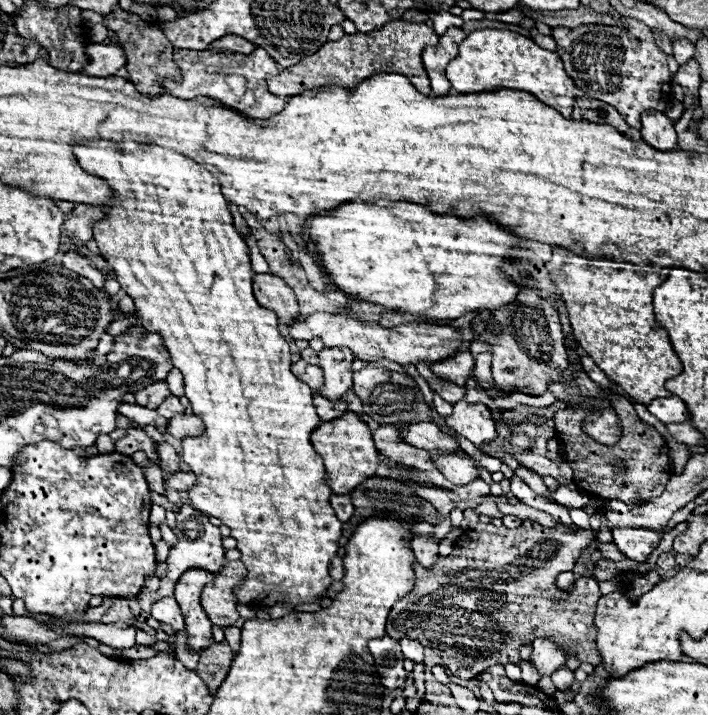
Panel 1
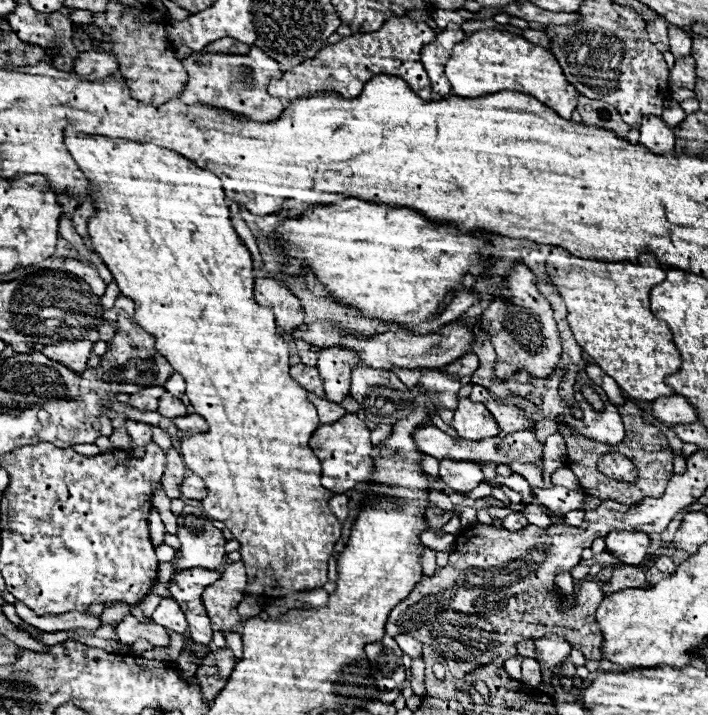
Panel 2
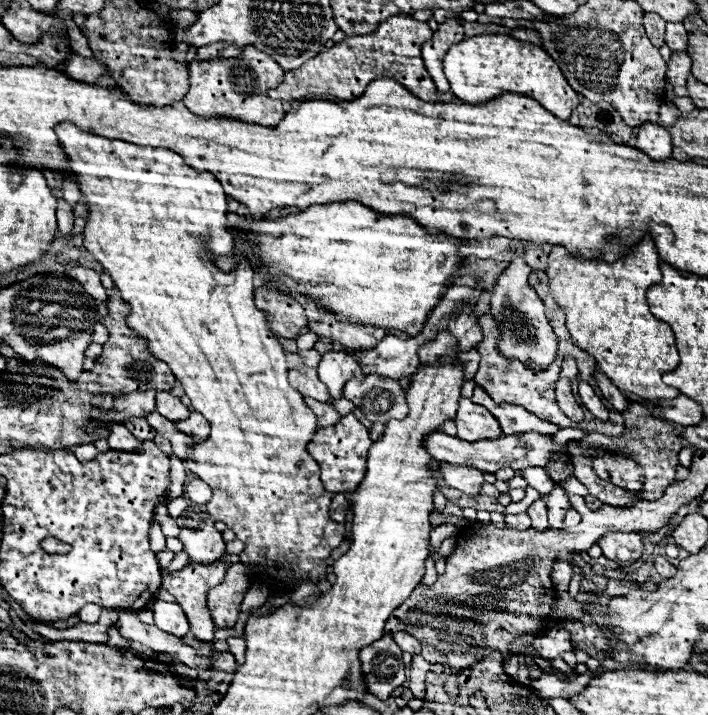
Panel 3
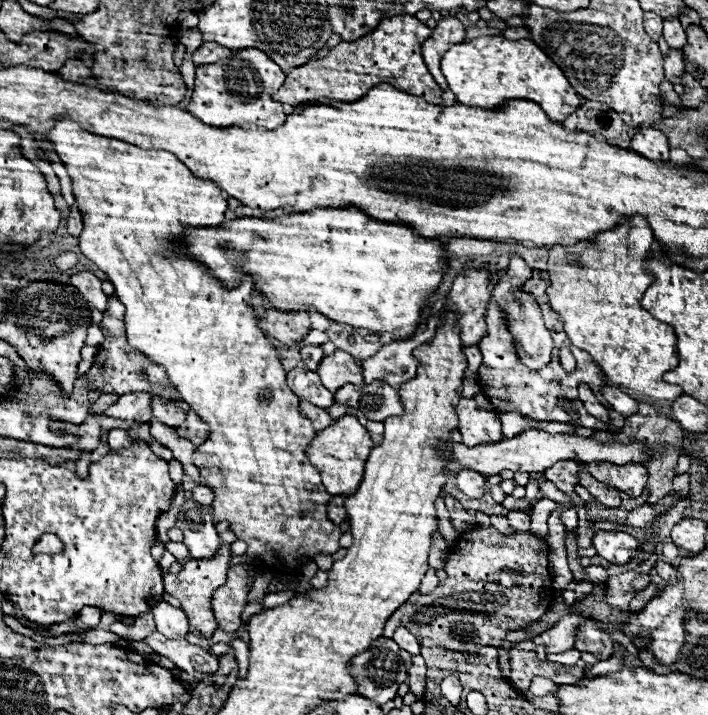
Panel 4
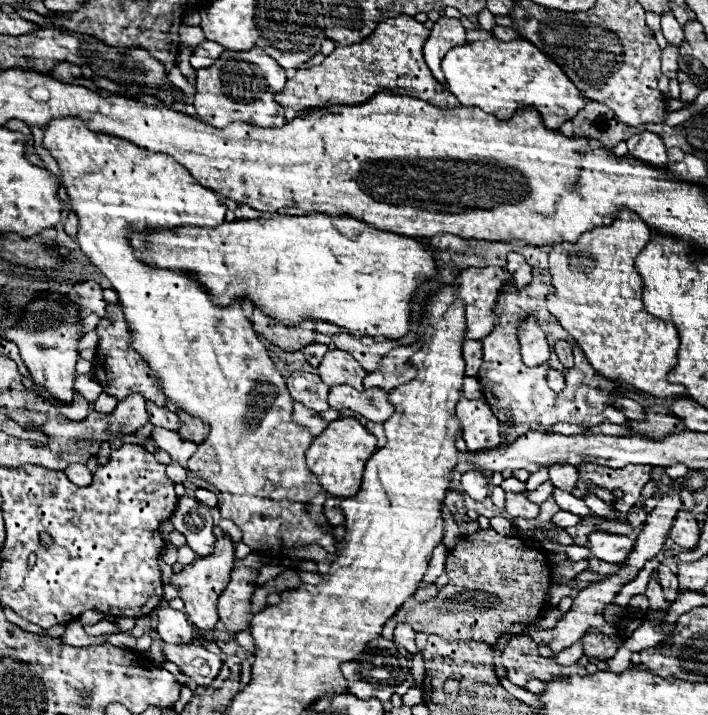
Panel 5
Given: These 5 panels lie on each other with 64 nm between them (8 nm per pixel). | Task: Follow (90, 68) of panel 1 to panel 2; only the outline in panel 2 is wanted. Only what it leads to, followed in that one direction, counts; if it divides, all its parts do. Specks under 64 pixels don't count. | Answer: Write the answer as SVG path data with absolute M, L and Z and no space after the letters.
M88 50L80 52L74 72L84 80L102 80L118 70L118 60L108 50Z

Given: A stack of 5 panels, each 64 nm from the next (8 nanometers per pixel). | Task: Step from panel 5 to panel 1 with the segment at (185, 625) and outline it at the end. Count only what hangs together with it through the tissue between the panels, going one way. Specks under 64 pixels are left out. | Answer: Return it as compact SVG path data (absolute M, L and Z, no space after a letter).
M160 598L158 602L152 604L152 612L150 612L158 622L164 622L168 626L172 626L176 632L184 630L184 618L180 614L180 608L176 604L174 598Z

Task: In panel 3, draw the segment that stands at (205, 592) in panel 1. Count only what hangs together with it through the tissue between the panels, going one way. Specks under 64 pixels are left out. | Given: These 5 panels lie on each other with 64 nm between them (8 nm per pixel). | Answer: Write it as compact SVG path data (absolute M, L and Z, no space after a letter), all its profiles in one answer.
M232 564L228 566L224 580L212 590L208 590L206 596L208 610L218 628L232 628L236 624L240 604L248 588L250 588L250 578L246 574L246 566Z

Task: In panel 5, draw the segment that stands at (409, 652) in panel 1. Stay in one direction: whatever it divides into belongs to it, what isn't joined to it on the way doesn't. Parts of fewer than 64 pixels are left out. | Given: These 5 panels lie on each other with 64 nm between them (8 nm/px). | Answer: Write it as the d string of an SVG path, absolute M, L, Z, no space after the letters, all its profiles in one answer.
M398 624L396 628L394 628L394 642L396 644L400 644L402 648L406 648L410 654L416 654L418 652L418 648L416 648L416 644L414 644L414 632L412 632L412 628L408 626L408 624Z

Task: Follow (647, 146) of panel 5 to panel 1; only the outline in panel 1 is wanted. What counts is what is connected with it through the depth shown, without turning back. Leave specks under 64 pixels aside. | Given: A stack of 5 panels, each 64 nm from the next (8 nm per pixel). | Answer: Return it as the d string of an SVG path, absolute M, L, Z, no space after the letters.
M644 112L640 132L642 132L642 140L658 150L676 148L676 130L664 112Z

